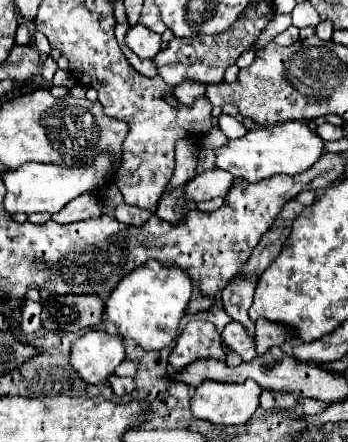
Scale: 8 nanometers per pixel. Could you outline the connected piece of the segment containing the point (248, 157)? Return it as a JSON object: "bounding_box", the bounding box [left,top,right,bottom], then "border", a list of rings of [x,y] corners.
{"bounding_box":[216,121,324,183],"border":[[[288,121],[272,127],[256,127],[244,137],[228,139],[224,147],[216,147],[216,167],[230,171],[234,177],[240,177],[248,183],[258,183],[272,175],[296,175],[308,171],[324,153],[322,139],[308,129],[304,121]]]}

